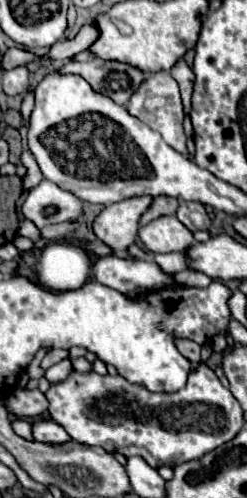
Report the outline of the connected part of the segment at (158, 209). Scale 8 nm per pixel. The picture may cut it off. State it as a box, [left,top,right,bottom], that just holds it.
[139,197,179,225]

